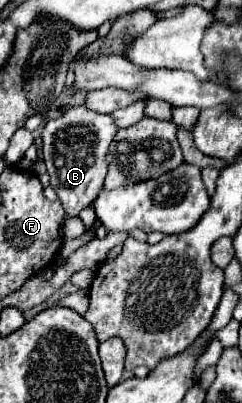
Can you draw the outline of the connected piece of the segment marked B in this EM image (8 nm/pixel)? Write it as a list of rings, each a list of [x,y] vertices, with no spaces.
[[[72,107],[62,117],[48,121],[42,131],[42,153],[50,175],[50,185],[56,189],[68,217],[76,217],[84,207],[92,205],[106,177],[106,153],[116,135],[112,115]]]

